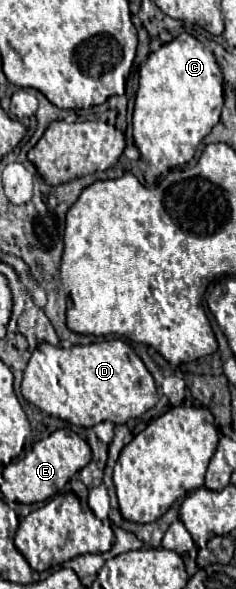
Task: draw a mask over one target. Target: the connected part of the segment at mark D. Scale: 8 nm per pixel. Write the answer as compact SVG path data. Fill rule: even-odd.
M121 339L75 345L69 349L41 343L23 373L23 397L47 415L71 425L93 427L101 421L127 423L157 403L157 387L139 355Z

